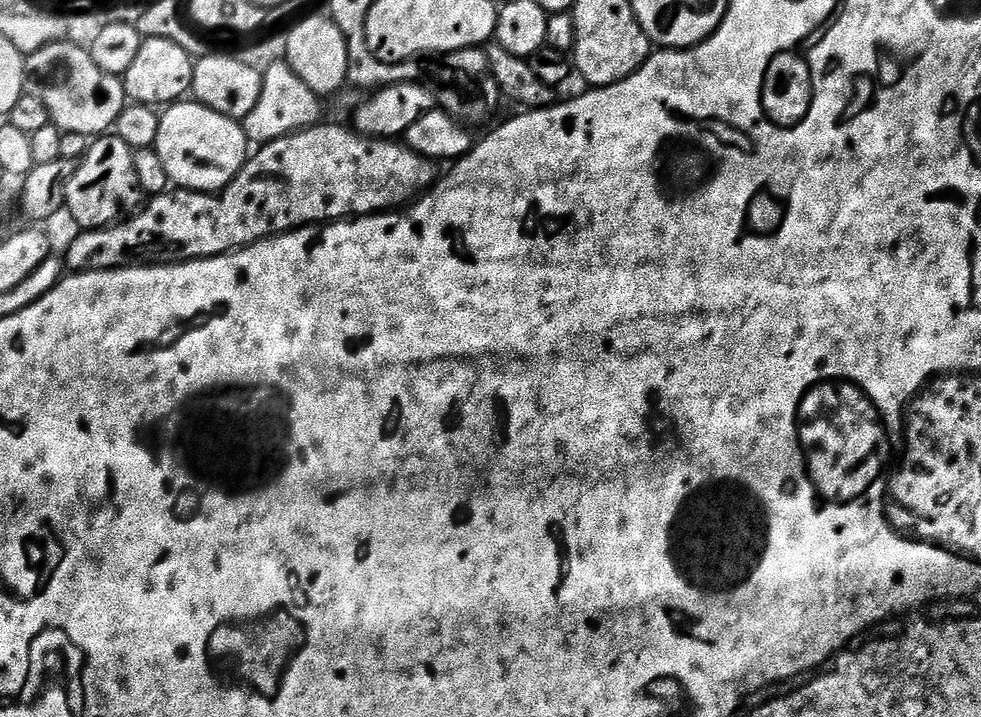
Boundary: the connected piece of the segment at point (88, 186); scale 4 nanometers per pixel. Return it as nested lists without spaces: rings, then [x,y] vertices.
[[[104,134],[93,139],[88,148],[88,153],[76,165],[74,178],[66,186],[66,212],[80,223],[81,229],[85,228],[108,228],[111,224],[119,224],[121,220],[131,217],[145,203],[146,194],[140,188],[138,174],[134,170],[134,150],[122,142],[114,134]]]

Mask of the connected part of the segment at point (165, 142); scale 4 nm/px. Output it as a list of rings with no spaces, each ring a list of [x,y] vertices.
[[[177,102],[163,109],[155,142],[169,181],[191,192],[220,192],[244,169],[250,141],[237,121],[195,102]]]

